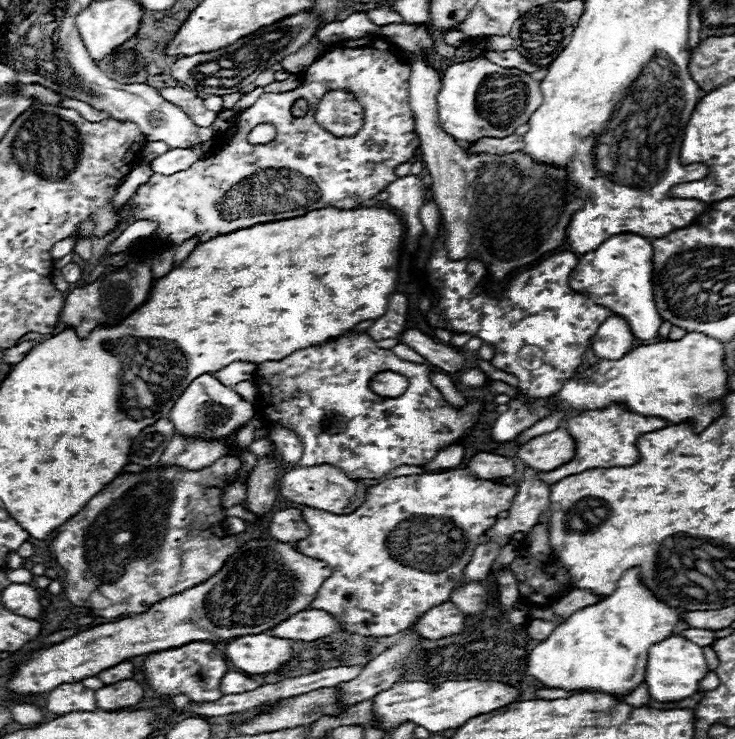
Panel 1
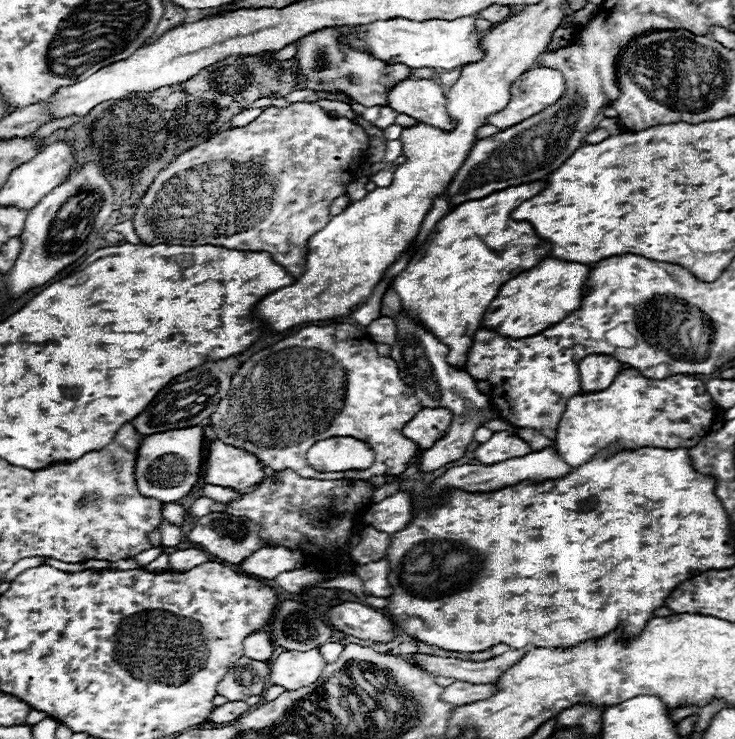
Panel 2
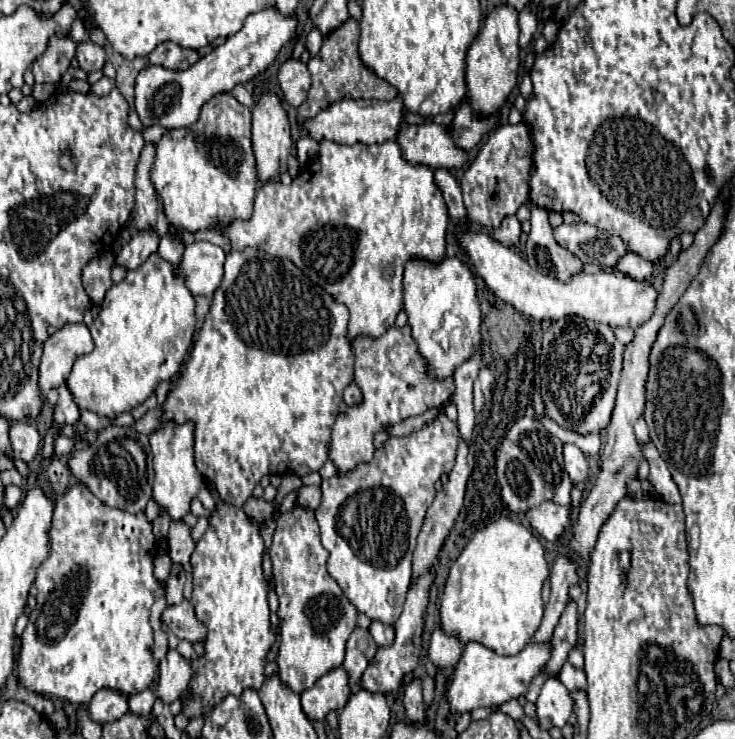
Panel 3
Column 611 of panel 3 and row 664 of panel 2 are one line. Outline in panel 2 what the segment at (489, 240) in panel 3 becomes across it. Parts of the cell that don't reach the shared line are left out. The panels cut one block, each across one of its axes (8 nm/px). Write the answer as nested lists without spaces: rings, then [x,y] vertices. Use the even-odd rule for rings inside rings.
[[[318,648],[308,652],[282,652],[270,664],[270,682],[278,684],[286,690],[296,690],[308,686],[308,682],[316,682],[324,670],[324,658]]]

